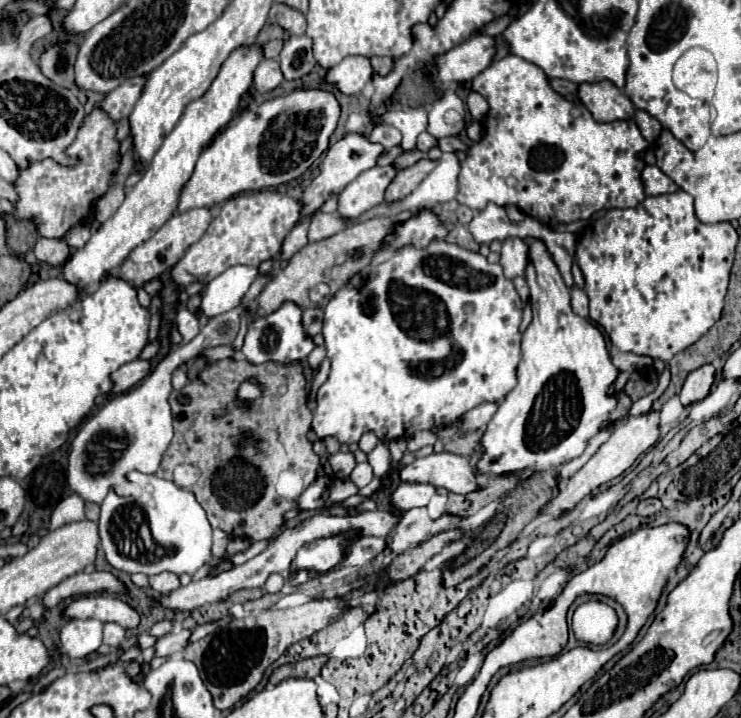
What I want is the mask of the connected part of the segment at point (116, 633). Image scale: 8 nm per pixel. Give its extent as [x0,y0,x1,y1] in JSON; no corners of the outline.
[103,623,125,647]

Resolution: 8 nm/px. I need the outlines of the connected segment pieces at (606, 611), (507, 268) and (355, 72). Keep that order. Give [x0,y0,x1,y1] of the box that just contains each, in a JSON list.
[[571,601,617,645],[499,239,527,279],[327,57,371,95]]

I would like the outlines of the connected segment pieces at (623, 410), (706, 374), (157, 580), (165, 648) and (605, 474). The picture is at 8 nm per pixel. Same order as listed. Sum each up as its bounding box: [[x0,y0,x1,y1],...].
[[601,393,631,429],[681,365,715,407],[149,573,179,593],[153,629,191,657],[543,411,659,515]]

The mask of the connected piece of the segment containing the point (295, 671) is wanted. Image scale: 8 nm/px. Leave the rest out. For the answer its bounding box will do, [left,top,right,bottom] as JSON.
[269,655,327,685]

